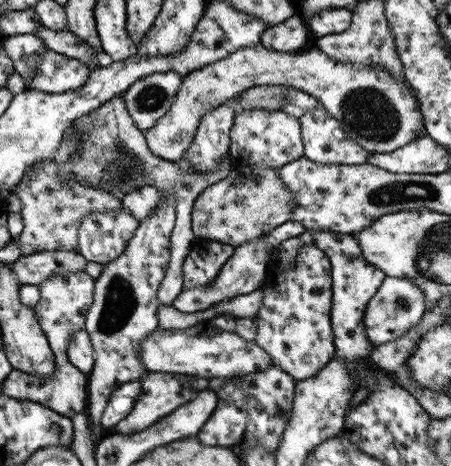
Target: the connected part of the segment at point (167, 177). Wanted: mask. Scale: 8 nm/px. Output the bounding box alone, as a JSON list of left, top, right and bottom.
[52,92,231,305]

